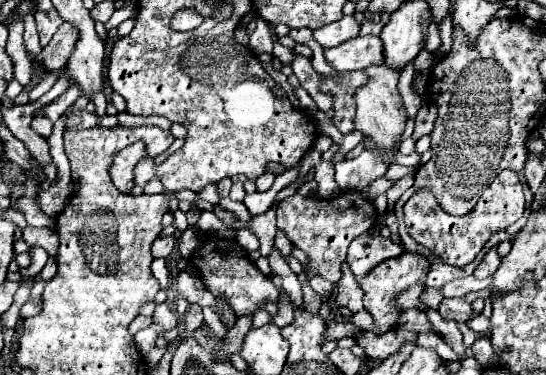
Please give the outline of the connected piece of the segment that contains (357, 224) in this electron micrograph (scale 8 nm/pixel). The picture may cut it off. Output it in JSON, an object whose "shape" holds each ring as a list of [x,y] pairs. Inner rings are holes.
{"shape":[[[351,192],[351,196],[339,194],[333,200],[319,200],[317,196],[291,196],[291,200],[285,200],[285,207],[276,208],[276,216],[277,228],[287,234],[293,246],[301,248],[307,254],[307,280],[321,276],[323,280],[339,282],[347,246],[353,238],[373,226],[375,208],[359,192]]]}

